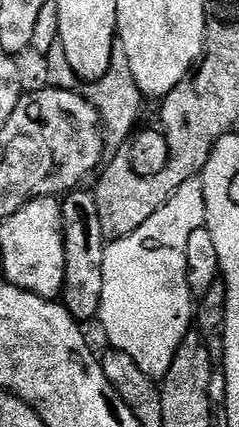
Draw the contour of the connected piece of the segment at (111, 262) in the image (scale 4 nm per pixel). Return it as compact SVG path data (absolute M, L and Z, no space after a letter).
M200 177L187 180L172 196L135 232L122 238L112 239L105 247L103 256L103 292L99 313L103 327L107 328L112 349L127 352L143 372L154 380L160 380L171 368L179 344L191 333L195 322L195 295L187 284L187 239L191 232L205 226L207 204L203 200L203 184Z

